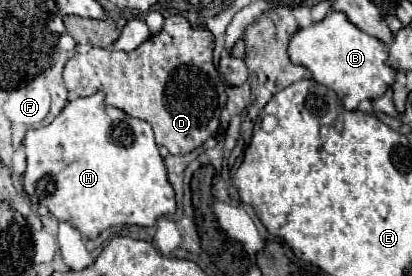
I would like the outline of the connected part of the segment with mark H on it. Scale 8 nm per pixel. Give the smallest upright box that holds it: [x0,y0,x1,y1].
[22,92,176,240]

